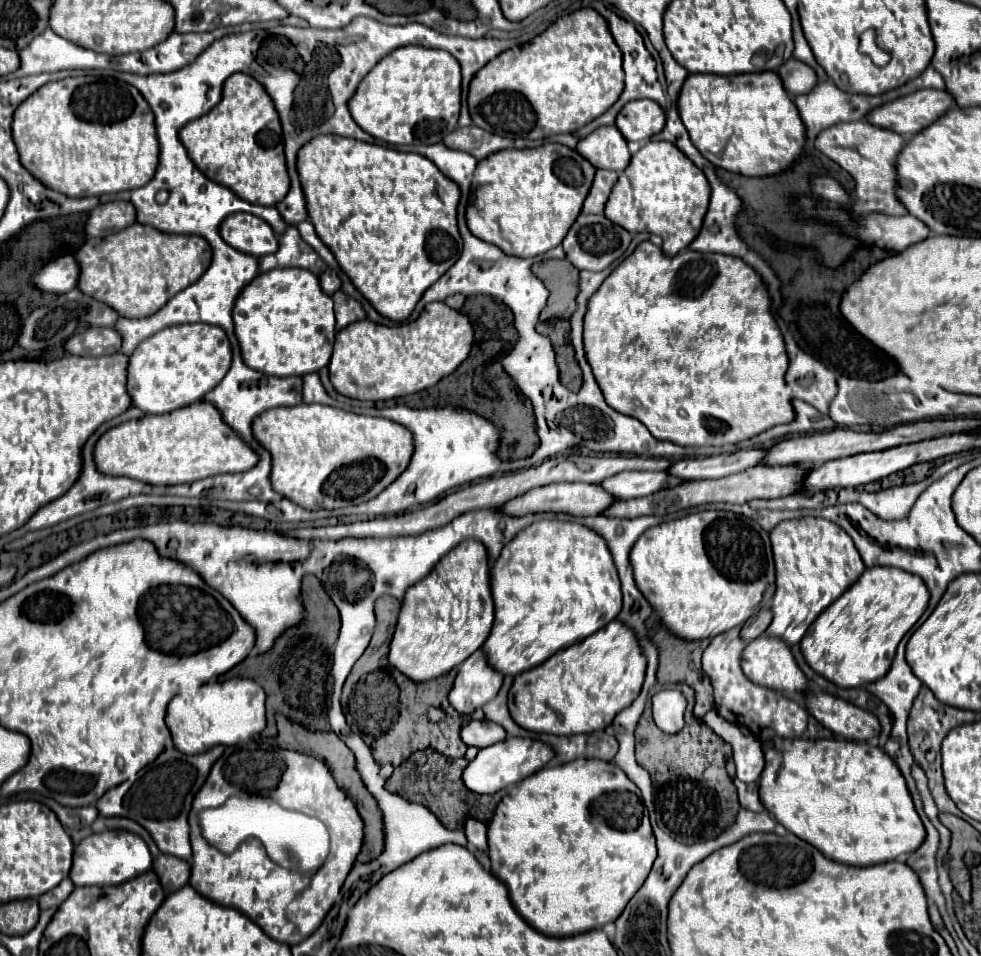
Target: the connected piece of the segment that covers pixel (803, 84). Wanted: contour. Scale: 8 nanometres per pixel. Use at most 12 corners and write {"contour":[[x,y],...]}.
{"contour":[[791,58],[779,76],[791,96],[809,94],[817,74],[805,62]]}

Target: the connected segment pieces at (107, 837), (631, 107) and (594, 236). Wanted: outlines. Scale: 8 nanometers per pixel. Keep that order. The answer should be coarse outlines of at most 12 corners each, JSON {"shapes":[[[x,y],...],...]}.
{"shapes":[[[105,830],[75,848],[75,886],[117,886],[151,870],[145,840]],[[633,100],[615,126],[627,140],[649,140],[663,130],[655,100]],[[581,214],[563,240],[577,270],[601,272],[633,236],[607,216]]]}

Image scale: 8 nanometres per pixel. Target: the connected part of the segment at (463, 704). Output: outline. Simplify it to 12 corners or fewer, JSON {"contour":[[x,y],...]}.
{"contour":[[483,650],[457,672],[449,702],[459,714],[491,702],[503,684]]}

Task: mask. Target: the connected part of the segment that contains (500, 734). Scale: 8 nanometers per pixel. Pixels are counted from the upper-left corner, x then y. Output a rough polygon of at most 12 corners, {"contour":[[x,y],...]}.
{"contour":[[473,720],[461,730],[467,746],[487,748],[507,738],[505,728]]}

